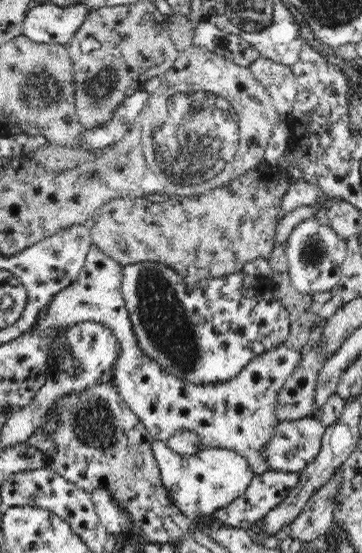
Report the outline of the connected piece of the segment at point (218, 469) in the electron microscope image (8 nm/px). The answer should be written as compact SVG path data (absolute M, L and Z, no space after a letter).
M154 439L151 450L161 474L162 486L168 494L168 501L186 518L208 516L216 509L228 505L248 489L254 477L248 461L234 450L204 447L196 455L184 457L174 453L166 443Z

